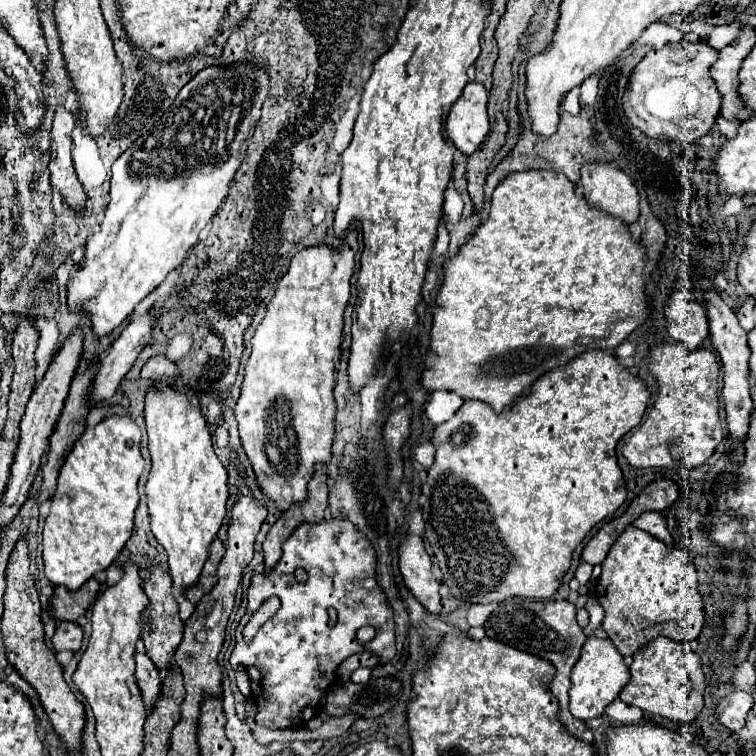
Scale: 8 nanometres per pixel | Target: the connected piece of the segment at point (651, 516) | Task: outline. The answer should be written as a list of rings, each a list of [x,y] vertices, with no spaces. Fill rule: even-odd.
[[[642,513],[632,525],[650,533],[650,535],[654,535],[656,539],[664,541],[666,545],[672,545],[672,537],[670,537],[670,533],[666,529],[666,521],[660,513]]]

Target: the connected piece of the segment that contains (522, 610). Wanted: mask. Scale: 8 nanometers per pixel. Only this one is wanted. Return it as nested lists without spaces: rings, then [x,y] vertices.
[[[514,597],[496,607],[496,611],[484,623],[484,629],[490,639],[496,639],[504,645],[510,645],[510,647],[526,651],[526,653],[534,653],[542,659],[548,659],[556,667],[556,675],[548,687],[560,705],[558,721],[564,725],[564,729],[570,735],[582,739],[586,725],[582,721],[574,719],[568,711],[570,671],[572,671],[572,665],[578,661],[582,645],[586,641],[582,627],[576,623],[576,607],[570,601],[528,601],[528,599]]]

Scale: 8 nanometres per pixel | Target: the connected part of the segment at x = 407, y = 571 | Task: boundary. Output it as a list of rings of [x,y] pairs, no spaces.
[[[406,533],[398,547],[400,555],[400,573],[404,577],[406,587],[412,591],[412,595],[434,615],[442,611],[440,603],[440,583],[432,575],[432,561],[430,555],[426,553],[424,541],[420,535]]]

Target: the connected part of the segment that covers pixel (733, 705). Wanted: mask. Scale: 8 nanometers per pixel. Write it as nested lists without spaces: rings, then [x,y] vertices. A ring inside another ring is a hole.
[[[732,691],[730,695],[726,695],[718,707],[716,707],[716,717],[718,721],[730,729],[730,731],[738,731],[744,727],[744,719],[746,713],[752,709],[754,699],[750,693],[744,691]]]

